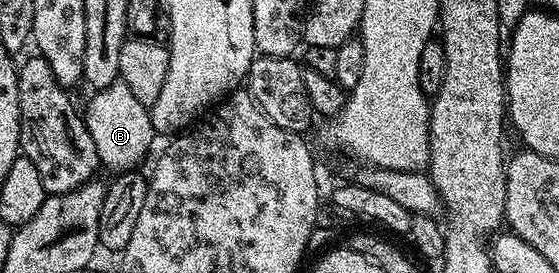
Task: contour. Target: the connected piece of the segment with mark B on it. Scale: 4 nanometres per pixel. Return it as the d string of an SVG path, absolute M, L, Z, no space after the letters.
M116 81L108 88L93 91L89 95L90 103L84 110L84 121L92 136L92 144L96 144L99 163L113 172L126 172L134 166L150 150L156 141L154 125L150 119L150 111L128 88L128 84Z

